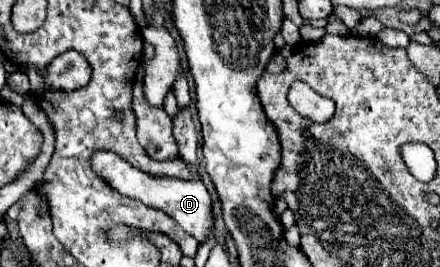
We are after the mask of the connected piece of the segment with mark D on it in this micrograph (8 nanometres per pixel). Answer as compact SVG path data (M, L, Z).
M98 151L98 155L94 155L94 159L92 159L92 167L98 175L102 175L102 179L106 179L106 183L112 183L110 187L120 191L122 195L134 197L134 199L170 215L178 225L184 227L186 233L190 233L198 241L198 245L206 243L212 237L212 229L214 229L212 199L210 199L210 193L206 191L202 181L152 177L152 175L146 175L146 173L130 167L126 161L112 155L110 151Z

